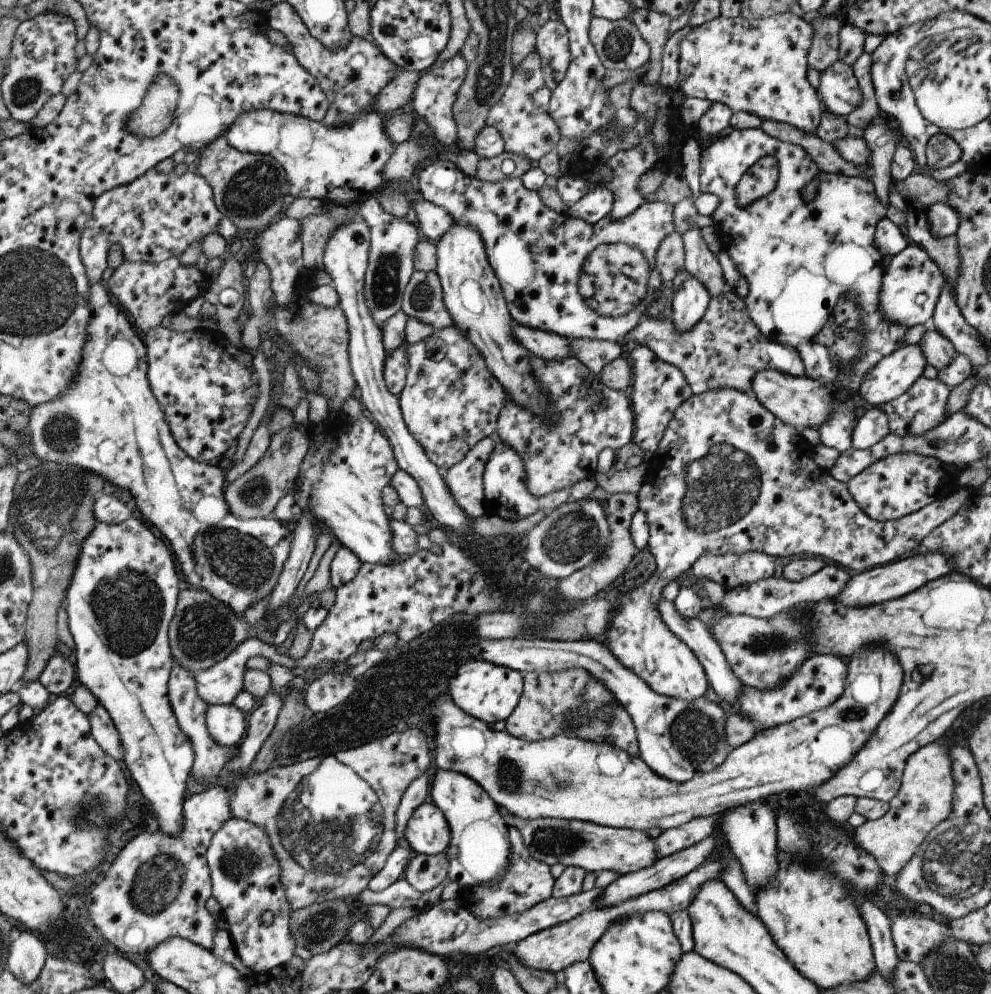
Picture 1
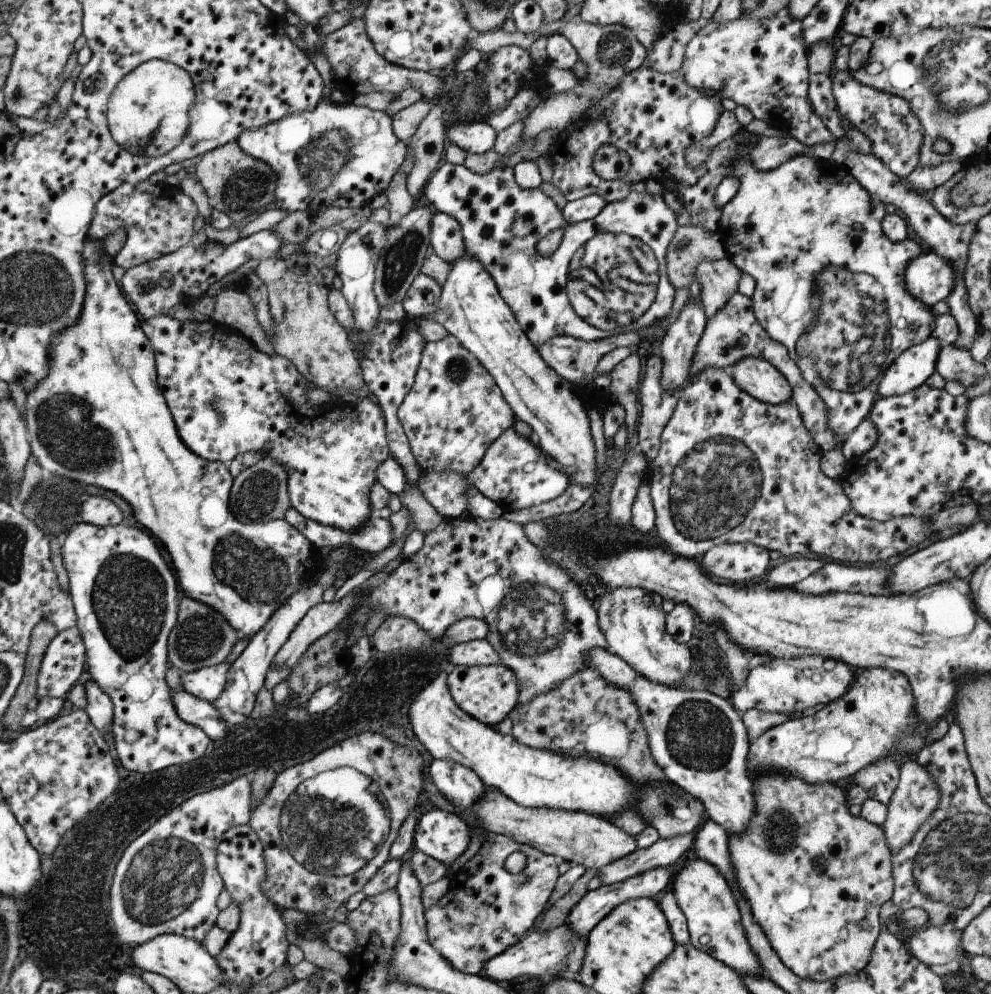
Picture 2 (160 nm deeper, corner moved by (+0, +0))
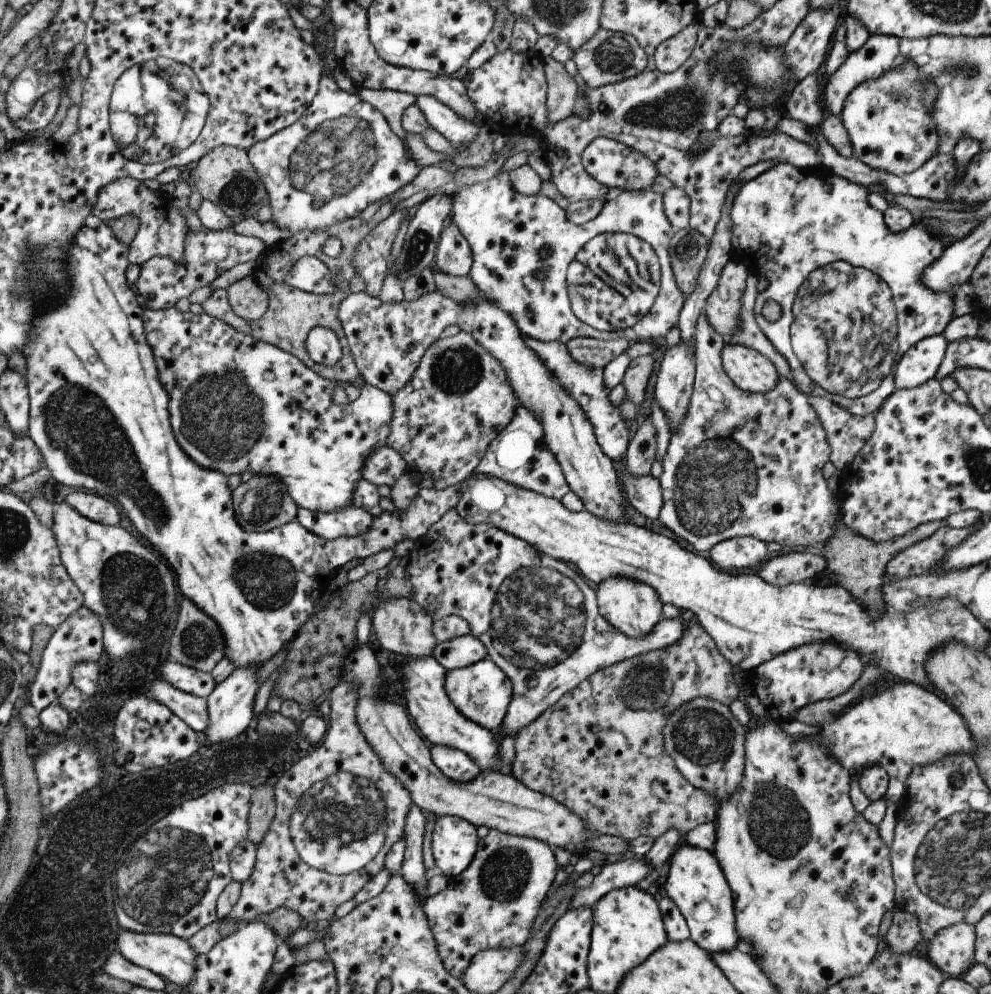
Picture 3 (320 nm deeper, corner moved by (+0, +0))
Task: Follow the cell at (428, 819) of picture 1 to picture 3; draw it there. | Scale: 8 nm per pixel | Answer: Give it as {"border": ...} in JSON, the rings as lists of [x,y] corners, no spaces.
{"border":[[[459,817],[436,818],[431,833],[435,870],[450,879],[463,872],[477,848],[476,827]]]}

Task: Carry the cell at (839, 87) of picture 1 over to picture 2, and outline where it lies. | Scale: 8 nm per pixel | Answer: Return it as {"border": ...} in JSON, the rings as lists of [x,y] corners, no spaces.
{"border":[[[832,70],[829,74],[831,76],[830,85],[836,104],[836,111],[847,125],[855,127],[870,140],[871,146],[869,154],[873,155],[877,160],[880,160],[893,174],[896,174],[899,179],[904,180],[918,165],[918,154],[920,153],[920,146],[922,145],[922,128],[918,118],[910,109],[909,103],[900,96],[878,91],[877,89],[869,88],[858,83],[847,71],[835,72]]]}

